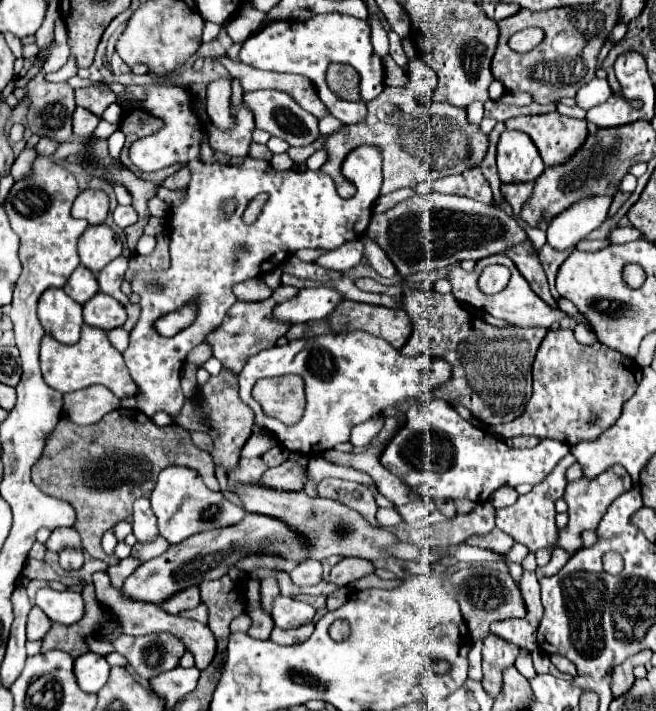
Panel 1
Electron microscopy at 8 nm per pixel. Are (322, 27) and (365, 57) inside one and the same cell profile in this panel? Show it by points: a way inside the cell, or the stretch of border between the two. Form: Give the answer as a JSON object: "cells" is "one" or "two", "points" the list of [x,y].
{"cells":"one","points":[[364,56]]}

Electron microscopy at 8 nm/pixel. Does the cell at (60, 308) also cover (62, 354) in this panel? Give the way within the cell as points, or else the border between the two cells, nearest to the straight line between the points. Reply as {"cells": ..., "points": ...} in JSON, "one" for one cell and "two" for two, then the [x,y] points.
{"cells":"two","points":[[45,334],[64,345],[75,345],[80,340],[81,330],[85,324]]}

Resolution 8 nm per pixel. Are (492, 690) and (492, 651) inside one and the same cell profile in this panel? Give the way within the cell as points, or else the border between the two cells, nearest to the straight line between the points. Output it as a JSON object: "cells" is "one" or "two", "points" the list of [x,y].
{"cells":"one","points":[[493,671]]}

